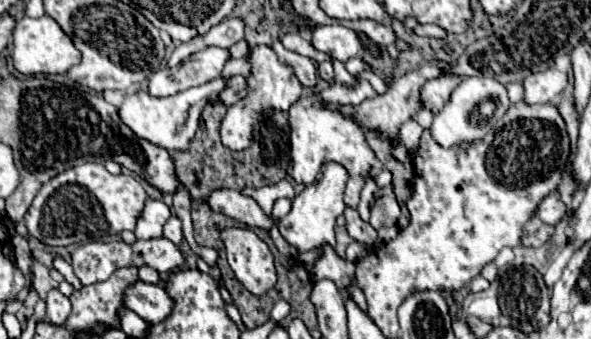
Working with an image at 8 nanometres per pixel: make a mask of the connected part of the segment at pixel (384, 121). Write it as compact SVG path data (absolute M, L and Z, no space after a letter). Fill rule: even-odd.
M424 64L424 66L420 66L420 68L412 70L412 72L408 72L408 74L400 76L400 78L396 78L394 84L388 88L388 92L382 94L382 96L376 96L376 98L372 98L372 100L364 100L364 102L358 104L358 106L352 106L352 104L346 104L346 106L342 106L342 104L328 104L328 108L334 110L334 112L340 112L342 116L348 116L348 118L356 120L356 122L362 126L364 132L366 132L366 130L378 132L378 138L390 142L392 156L394 156L396 160L404 162L406 156L408 156L408 150L406 150L406 146L402 144L402 140L398 138L398 130L400 130L400 126L402 126L406 120L410 120L410 118L422 108L422 104L420 104L420 100L418 100L418 88L420 88L426 80L430 80L430 76L438 76L438 72L442 72L442 70L436 68L436 66L432 66L432 64Z

